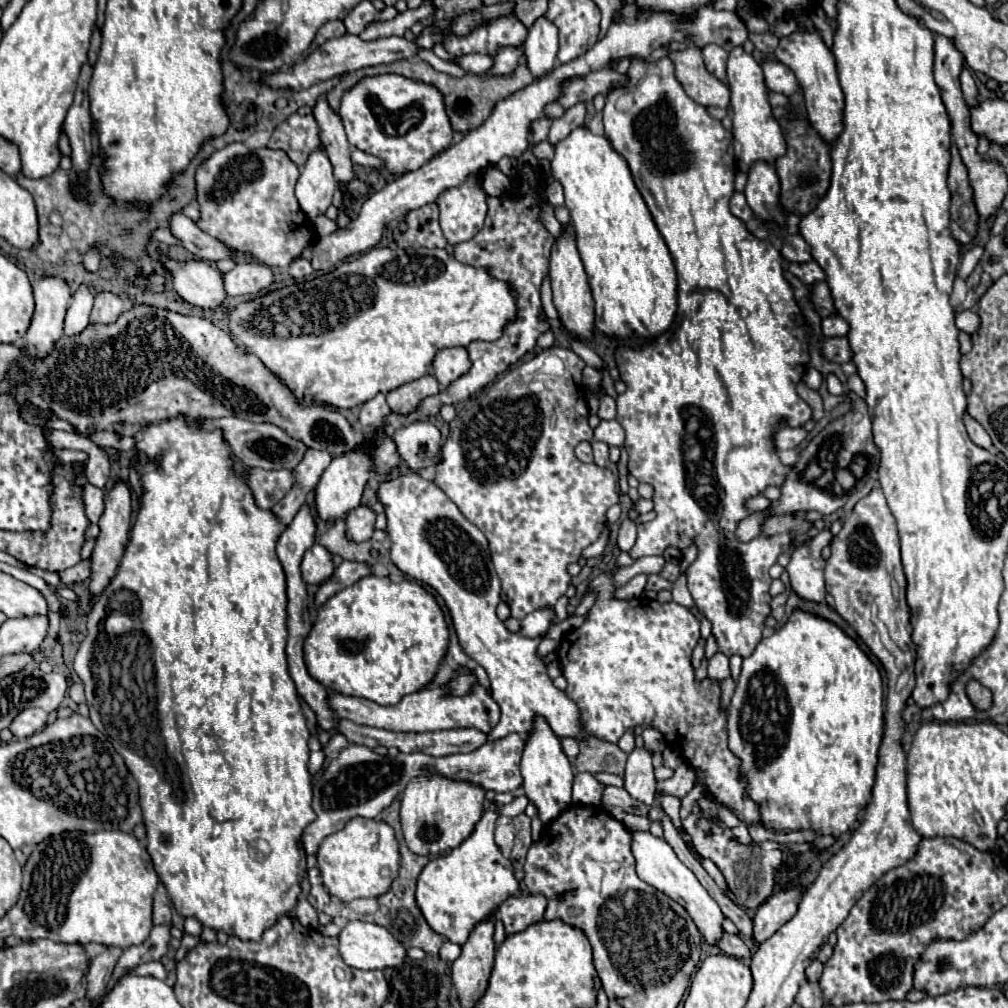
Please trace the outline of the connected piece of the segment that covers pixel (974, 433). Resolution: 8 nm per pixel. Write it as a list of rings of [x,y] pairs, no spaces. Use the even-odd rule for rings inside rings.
[[[964,412],[964,426],[966,426],[966,432],[974,444],[978,444],[980,448],[986,448],[986,450],[992,446],[988,432],[968,412]]]

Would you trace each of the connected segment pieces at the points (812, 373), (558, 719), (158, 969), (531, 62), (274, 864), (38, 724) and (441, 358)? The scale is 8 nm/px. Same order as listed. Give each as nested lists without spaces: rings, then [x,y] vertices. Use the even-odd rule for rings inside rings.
[[[808,368],[808,370],[804,372],[804,376],[802,376],[802,382],[804,382],[808,388],[818,390],[820,384],[822,384],[822,374],[820,374],[818,370],[814,370],[814,368]]]
[[[416,472],[380,482],[378,500],[386,514],[386,534],[392,544],[390,558],[394,566],[430,584],[444,598],[460,646],[488,672],[490,686],[494,686],[494,700],[502,712],[498,726],[488,734],[488,742],[504,738],[510,732],[528,734],[534,714],[544,716],[558,738],[572,736],[580,740],[584,736],[580,712],[546,674],[546,666],[536,656],[538,640],[508,632],[504,622],[496,616],[500,578],[492,566],[486,536],[464,518],[458,506],[434,482],[424,480]]]
[[[146,962],[146,964],[136,966],[130,974],[136,974],[136,976],[154,976],[154,978],[164,980],[166,974],[168,974],[168,970],[160,962]]]
[[[540,16],[528,30],[524,50],[528,56],[528,68],[534,76],[540,76],[540,74],[552,70],[556,64],[556,54],[558,54],[556,26],[548,18]]]
[[[178,416],[178,418],[170,418],[166,422],[158,422],[158,424],[148,424],[144,426],[140,432],[134,434],[136,438],[136,452],[142,452],[144,456],[138,458],[138,470],[140,470],[140,476],[142,476],[142,488],[144,488],[144,496],[140,500],[140,512],[138,512],[138,520],[132,528],[132,536],[130,536],[130,542],[126,546],[126,552],[124,552],[124,558],[118,566],[118,572],[116,576],[110,580],[110,584],[106,586],[106,590],[100,594],[98,600],[94,600],[90,612],[88,612],[88,632],[86,632],[86,638],[84,642],[80,644],[80,650],[76,654],[76,660],[74,660],[74,670],[76,674],[80,676],[80,680],[84,682],[86,686],[86,704],[90,708],[90,720],[94,722],[94,726],[112,742],[112,746],[116,748],[116,752],[124,758],[128,770],[134,774],[134,778],[138,780],[138,786],[140,786],[140,806],[142,806],[142,814],[144,814],[144,826],[146,826],[146,832],[148,832],[148,854],[154,862],[154,868],[156,868],[156,874],[160,876],[160,880],[164,882],[166,886],[166,892],[174,904],[174,908],[178,910],[178,914],[182,918],[196,918],[202,926],[206,928],[212,928],[216,932],[226,932],[228,936],[236,936],[240,940],[262,940],[262,934],[264,930],[268,930],[272,924],[276,924],[276,920],[280,920],[280,916],[286,916],[292,912],[292,908],[296,906],[296,900],[302,892],[300,888],[300,882],[306,874],[306,852],[300,844],[300,836],[302,836],[302,830],[316,818],[314,810],[312,810],[312,790],[310,790],[310,774],[308,774],[308,726],[306,726],[306,718],[300,710],[300,704],[298,704],[298,698],[296,698],[296,688],[294,688],[294,682],[288,674],[288,662],[286,662],[286,636],[288,636],[288,630],[286,630],[286,578],[284,578],[284,572],[282,572],[282,566],[276,558],[276,552],[274,552],[274,546],[276,546],[276,540],[280,536],[280,532],[284,530],[284,524],[280,524],[276,520],[276,516],[270,512],[270,510],[260,510],[256,504],[254,504],[254,496],[250,492],[250,488],[244,484],[244,480],[240,476],[236,476],[236,472],[232,470],[232,452],[230,452],[230,446],[224,442],[222,438],[222,432],[220,430],[214,430],[214,432],[204,432],[198,428],[196,420],[192,418],[184,418],[184,416]],[[152,456],[162,456],[162,466],[156,468],[152,466],[146,458],[152,458]],[[132,630],[142,630],[150,644],[152,646],[140,646],[140,636],[126,636],[128,632]]]
[[[26,708],[14,718],[14,722],[10,724],[10,730],[16,738],[28,738],[34,732],[40,732],[46,726],[46,720],[48,720],[48,714],[42,708]]]
[[[442,348],[440,352],[436,352],[432,360],[434,376],[442,388],[448,386],[458,376],[466,374],[468,368],[470,368],[470,360],[464,348]]]

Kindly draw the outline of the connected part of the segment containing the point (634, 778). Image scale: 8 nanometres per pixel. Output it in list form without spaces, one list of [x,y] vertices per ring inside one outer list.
[[[634,748],[626,762],[624,772],[624,790],[630,794],[634,804],[652,806],[656,780],[654,780],[654,766],[652,754],[646,748]]]

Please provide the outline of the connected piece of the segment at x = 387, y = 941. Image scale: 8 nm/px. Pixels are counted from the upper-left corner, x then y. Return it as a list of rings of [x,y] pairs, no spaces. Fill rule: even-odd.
[[[352,920],[338,934],[340,954],[344,962],[360,970],[384,970],[400,966],[408,956],[408,948],[400,944],[384,926]]]

